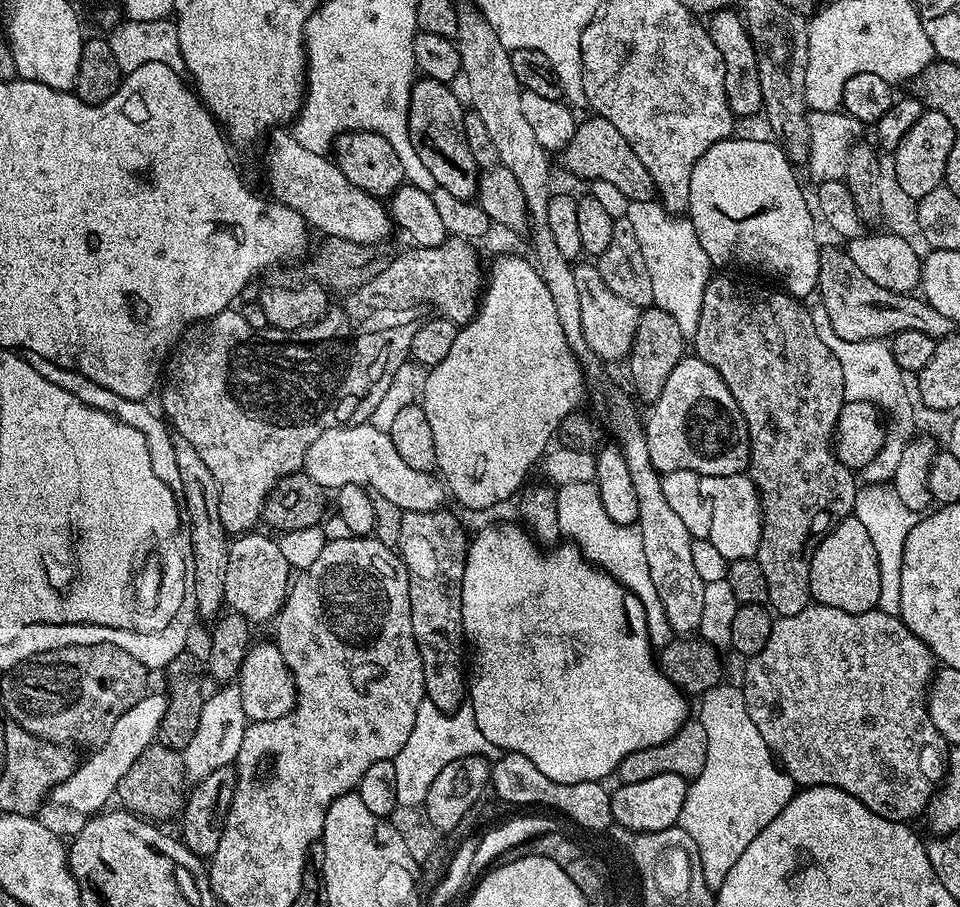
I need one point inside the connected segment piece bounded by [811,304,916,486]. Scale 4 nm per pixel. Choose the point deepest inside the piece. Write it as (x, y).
(870, 373)

